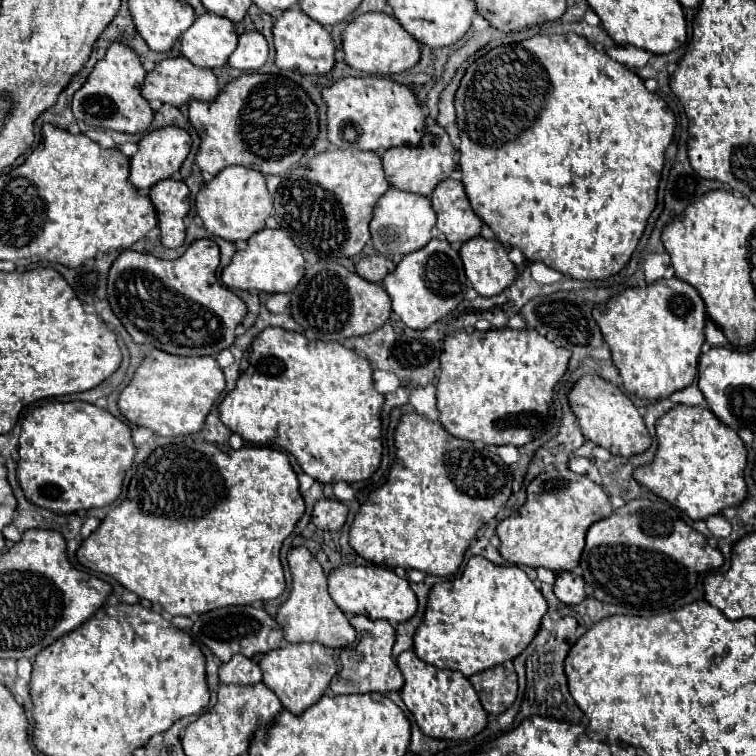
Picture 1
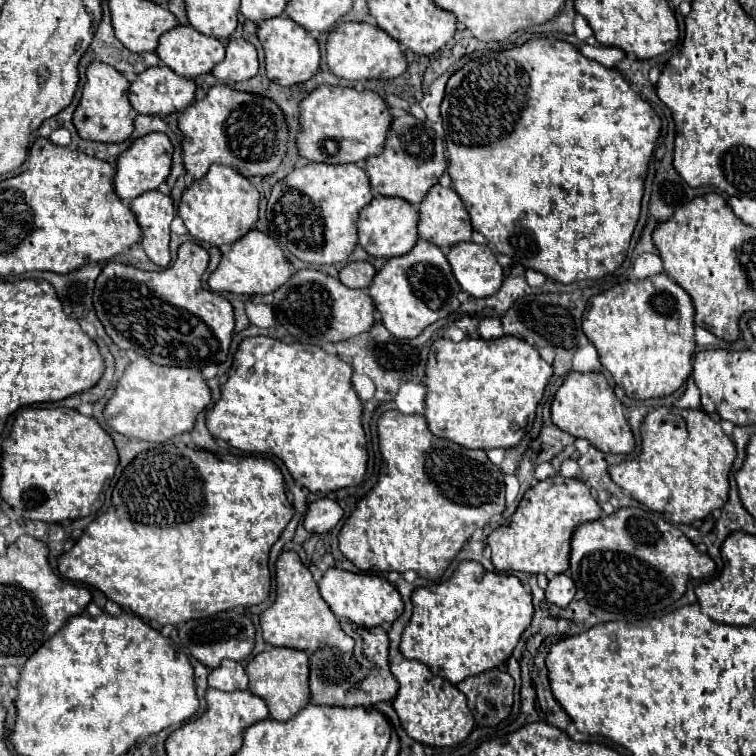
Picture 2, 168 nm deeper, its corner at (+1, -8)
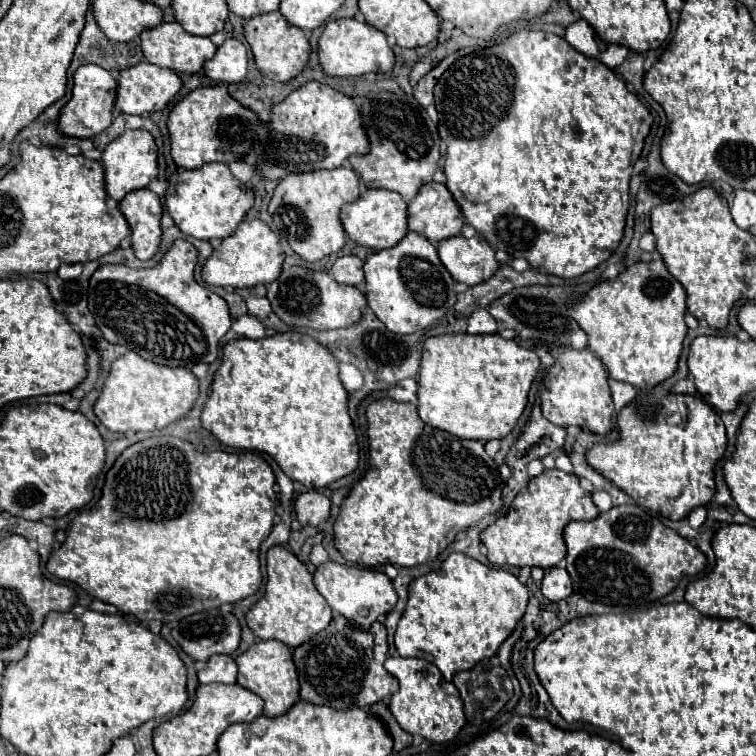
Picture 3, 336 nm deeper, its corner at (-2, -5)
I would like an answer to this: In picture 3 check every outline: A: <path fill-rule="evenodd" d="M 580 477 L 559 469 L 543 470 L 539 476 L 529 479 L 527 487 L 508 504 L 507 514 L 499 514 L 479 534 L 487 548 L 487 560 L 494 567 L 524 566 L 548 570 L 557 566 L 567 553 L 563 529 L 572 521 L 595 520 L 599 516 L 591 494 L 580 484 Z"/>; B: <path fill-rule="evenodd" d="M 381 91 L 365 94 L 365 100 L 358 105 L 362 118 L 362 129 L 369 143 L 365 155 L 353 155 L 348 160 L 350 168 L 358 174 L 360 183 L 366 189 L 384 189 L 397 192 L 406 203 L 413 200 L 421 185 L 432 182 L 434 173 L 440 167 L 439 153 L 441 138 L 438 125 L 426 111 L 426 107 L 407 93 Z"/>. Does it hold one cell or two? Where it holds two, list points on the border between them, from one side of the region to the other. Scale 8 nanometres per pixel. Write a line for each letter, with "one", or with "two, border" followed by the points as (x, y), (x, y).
A: one
B: one

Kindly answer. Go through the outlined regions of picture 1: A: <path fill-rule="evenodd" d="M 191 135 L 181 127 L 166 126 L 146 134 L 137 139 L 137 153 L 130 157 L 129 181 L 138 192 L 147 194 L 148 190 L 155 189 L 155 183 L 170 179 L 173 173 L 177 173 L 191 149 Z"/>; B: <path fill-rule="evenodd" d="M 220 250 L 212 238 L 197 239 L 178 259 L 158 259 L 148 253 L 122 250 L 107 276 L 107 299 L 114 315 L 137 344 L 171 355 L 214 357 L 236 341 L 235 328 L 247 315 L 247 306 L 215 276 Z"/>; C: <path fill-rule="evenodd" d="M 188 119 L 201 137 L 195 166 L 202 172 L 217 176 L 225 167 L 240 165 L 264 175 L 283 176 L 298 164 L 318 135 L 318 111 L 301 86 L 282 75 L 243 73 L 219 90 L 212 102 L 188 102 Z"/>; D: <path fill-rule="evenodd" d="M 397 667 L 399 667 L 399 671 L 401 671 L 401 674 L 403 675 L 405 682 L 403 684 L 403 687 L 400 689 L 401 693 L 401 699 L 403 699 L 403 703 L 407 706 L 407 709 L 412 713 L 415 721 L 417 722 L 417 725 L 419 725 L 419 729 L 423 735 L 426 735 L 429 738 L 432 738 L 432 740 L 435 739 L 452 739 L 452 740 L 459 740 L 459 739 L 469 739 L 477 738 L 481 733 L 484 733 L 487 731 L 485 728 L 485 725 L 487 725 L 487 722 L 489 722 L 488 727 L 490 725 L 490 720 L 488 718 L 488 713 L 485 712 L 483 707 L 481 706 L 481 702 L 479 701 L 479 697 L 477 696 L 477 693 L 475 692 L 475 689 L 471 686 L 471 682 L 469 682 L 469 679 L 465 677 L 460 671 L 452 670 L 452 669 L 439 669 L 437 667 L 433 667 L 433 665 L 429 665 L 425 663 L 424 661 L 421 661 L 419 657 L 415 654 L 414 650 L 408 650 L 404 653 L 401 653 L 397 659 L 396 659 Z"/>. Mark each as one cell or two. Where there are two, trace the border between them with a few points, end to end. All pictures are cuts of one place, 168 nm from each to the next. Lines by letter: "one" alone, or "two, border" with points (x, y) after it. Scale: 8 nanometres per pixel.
A: one
B: one
C: one
D: one

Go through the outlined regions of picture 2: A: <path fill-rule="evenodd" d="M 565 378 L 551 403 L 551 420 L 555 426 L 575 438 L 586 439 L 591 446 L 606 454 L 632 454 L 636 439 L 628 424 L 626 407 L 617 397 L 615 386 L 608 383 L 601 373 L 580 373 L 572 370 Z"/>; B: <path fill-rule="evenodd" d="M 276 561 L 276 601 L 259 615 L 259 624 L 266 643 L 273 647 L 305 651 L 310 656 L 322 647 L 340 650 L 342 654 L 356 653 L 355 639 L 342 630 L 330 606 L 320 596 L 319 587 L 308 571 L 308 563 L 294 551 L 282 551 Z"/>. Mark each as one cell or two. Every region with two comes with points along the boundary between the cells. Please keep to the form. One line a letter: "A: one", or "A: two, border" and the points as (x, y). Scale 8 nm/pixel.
A: one
B: one

